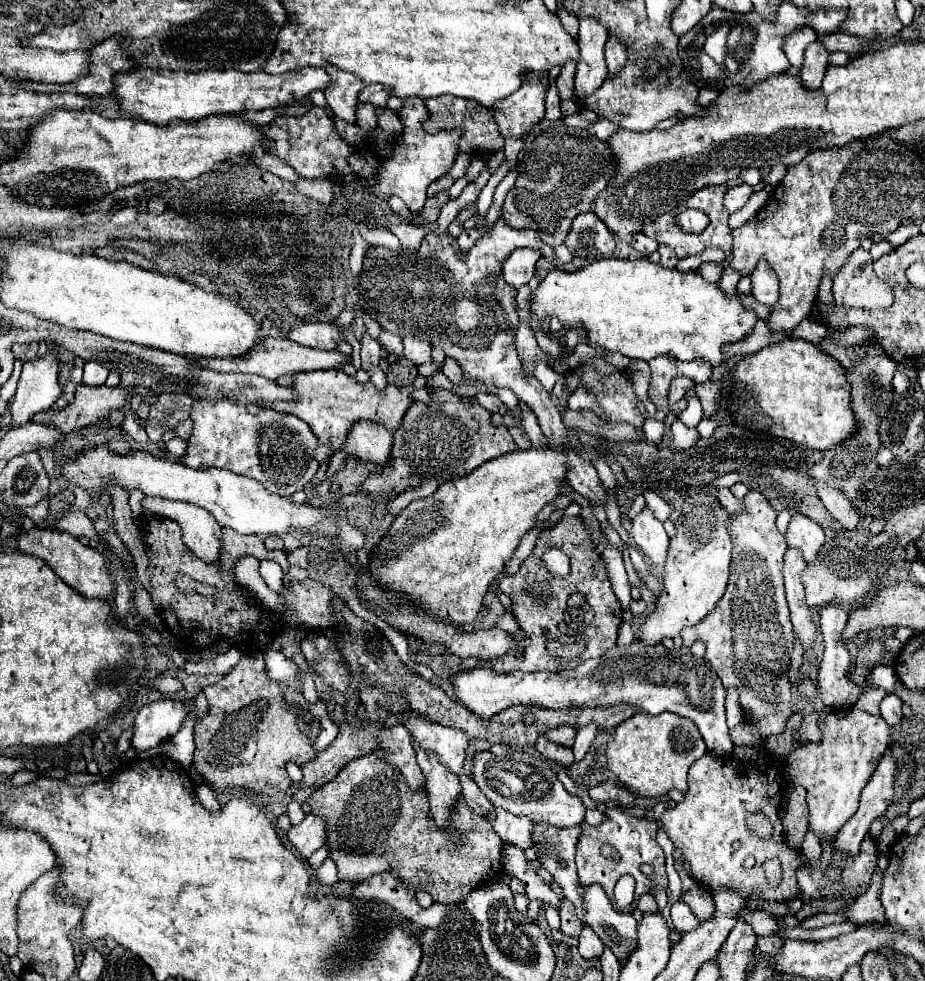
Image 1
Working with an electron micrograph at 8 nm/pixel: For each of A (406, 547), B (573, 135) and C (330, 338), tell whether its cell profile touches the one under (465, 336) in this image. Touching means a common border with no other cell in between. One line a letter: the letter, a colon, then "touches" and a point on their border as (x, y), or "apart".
A: touches (565, 461)
B: touches (513, 227)
C: apart

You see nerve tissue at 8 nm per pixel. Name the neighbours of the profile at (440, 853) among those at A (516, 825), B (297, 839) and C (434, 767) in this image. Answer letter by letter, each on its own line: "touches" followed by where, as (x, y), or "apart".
A: touches (497, 833)
B: touches (326, 821)
C: touches (432, 814)

